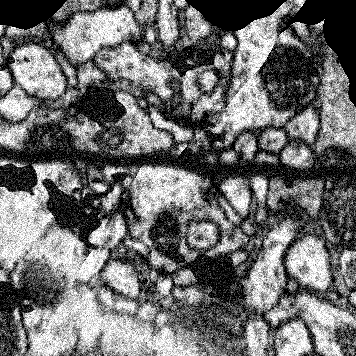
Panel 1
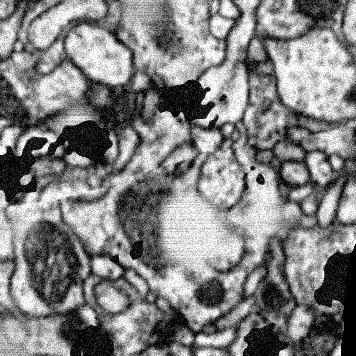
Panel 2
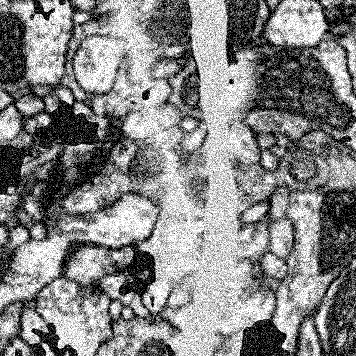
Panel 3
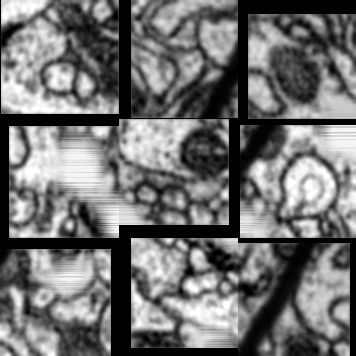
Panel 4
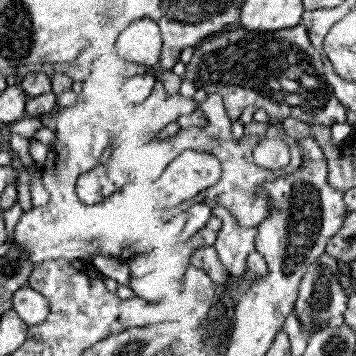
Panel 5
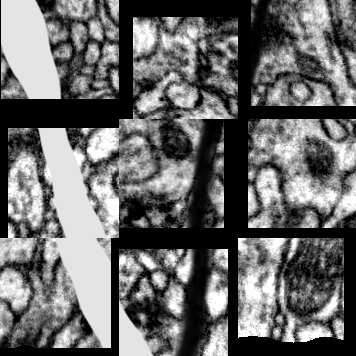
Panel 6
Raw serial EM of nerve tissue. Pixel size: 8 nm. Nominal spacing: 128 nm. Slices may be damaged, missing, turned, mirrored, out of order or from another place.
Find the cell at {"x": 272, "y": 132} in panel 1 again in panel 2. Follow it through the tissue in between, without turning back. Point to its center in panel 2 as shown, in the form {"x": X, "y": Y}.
{"x": 289, "y": 151}

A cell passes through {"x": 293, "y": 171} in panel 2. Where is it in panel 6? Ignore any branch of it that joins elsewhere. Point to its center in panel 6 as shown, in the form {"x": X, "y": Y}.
{"x": 62, "y": 54}

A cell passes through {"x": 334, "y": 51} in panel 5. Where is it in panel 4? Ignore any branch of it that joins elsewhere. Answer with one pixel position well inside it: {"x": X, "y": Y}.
{"x": 158, "y": 72}

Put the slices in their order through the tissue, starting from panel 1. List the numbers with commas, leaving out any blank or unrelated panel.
1, 6, 3, 5, 4, 2

